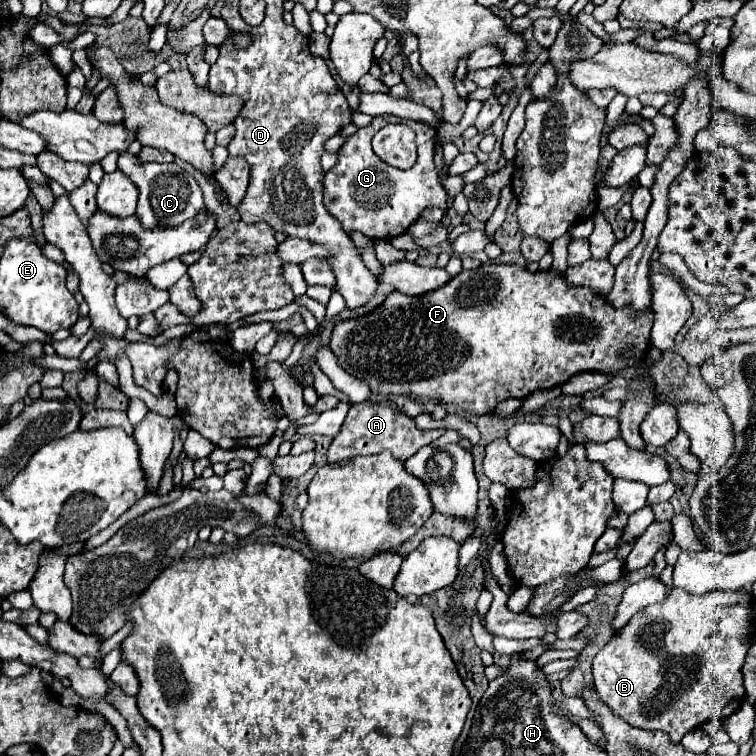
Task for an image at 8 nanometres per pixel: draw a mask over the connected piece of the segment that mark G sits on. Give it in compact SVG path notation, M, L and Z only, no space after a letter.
M378 115L368 127L362 127L352 137L348 137L344 147L338 151L338 163L324 177L326 211L330 211L330 215L340 221L346 233L358 231L370 239L392 239L406 233L406 229L422 215L426 207L446 209L446 191L440 185L434 167L436 129L426 123L412 121L418 143L418 159L412 169L402 171L378 159L370 145L374 133L388 123L402 123L402 119L394 115Z

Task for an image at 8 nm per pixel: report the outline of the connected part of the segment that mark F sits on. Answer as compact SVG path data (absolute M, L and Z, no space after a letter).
M480 265L474 271L462 271L460 275L456 275L450 283L446 283L444 287L440 287L438 291L426 293L422 297L408 297L402 295L398 291L390 293L388 299L384 301L384 305L380 305L376 311L368 313L366 317L360 319L348 319L348 321L340 321L334 327L332 333L332 341L330 341L330 349L334 351L334 355L338 357L338 365L348 371L350 375L364 379L370 389L372 389L372 403L390 403L386 399L388 393L396 393L396 395L416 395L416 397L430 397L430 399L438 399L442 403L454 403L470 413L492 413L496 409L496 405L500 401L506 399L524 399L530 393L538 391L538 389L552 389L558 387L562 383L566 383L570 377L574 377L576 373L582 371L596 371L596 373L604 373L604 375L616 375L618 371L630 367L630 361L622 361L622 357L618 357L618 353L622 353L622 349L626 349L626 345L634 345L634 349L646 349L646 345L650 345L650 329L652 329L652 321L654 321L654 313L650 311L650 317L646 317L646 313L642 313L642 317L638 317L638 313L630 313L630 309L614 309L614 305L608 303L606 309L606 297L600 297L598 293L594 293L592 289L586 287L568 287L564 275L558 275L554 271L536 271L530 273L528 269L520 267L520 265Z

